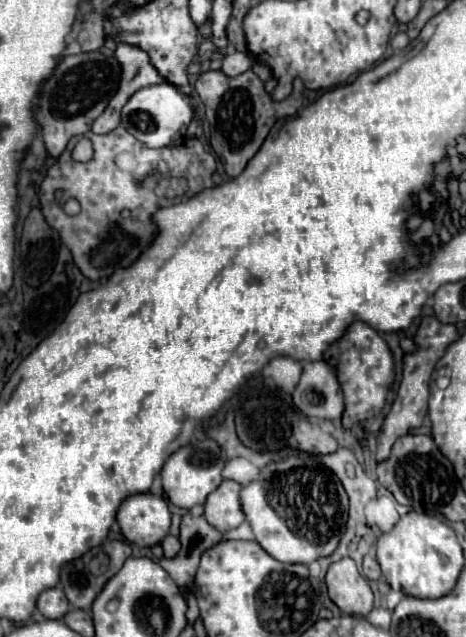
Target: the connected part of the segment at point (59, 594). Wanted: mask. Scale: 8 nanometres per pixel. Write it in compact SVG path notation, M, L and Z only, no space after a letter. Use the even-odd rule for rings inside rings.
M59 585L45 589L37 597L37 611L47 619L61 619L67 609L69 609L69 601L67 601L67 607L65 607L65 593L61 591Z

